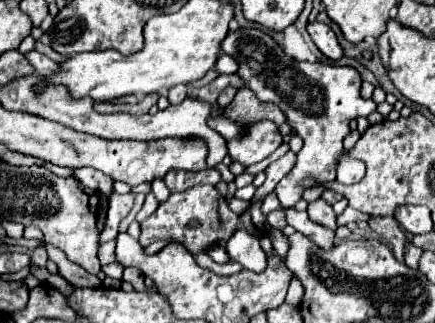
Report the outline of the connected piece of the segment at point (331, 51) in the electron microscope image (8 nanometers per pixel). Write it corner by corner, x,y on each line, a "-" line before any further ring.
312,22
308,24
308,32
312,42
318,46
318,50
330,58
330,60
340,60
342,58
342,48
336,40
336,34
330,30
330,26
322,24
322,22

